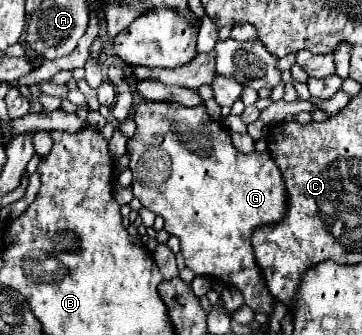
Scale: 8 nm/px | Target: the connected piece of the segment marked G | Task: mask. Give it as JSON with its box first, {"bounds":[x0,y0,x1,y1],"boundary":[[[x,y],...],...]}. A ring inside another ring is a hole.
{"bounds":[128,101,288,313],"boundary":[[[140,101],[136,109],[130,111],[130,115],[134,117],[136,125],[138,125],[138,131],[136,135],[130,139],[128,143],[128,149],[130,149],[130,169],[134,173],[134,181],[132,181],[132,191],[134,191],[134,197],[140,199],[140,203],[150,209],[152,213],[164,217],[164,229],[170,233],[170,235],[176,235],[180,239],[180,247],[182,247],[182,255],[186,259],[186,267],[190,267],[196,275],[206,275],[206,277],[214,277],[214,279],[220,279],[232,287],[236,287],[242,295],[244,295],[244,303],[248,307],[252,307],[256,313],[272,313],[274,311],[274,297],[272,293],[268,291],[264,279],[262,279],[262,273],[260,273],[260,267],[254,259],[254,249],[252,249],[252,233],[256,227],[262,227],[262,225],[270,225],[270,223],[278,223],[286,217],[286,211],[288,211],[288,203],[286,203],[286,185],[284,185],[284,177],[278,169],[278,165],[274,163],[272,155],[268,151],[264,153],[240,153],[238,149],[234,149],[232,141],[230,141],[230,133],[216,121],[212,121],[206,113],[206,107],[204,105],[196,105],[196,107],[180,107],[180,105],[168,105],[166,101]]]}

